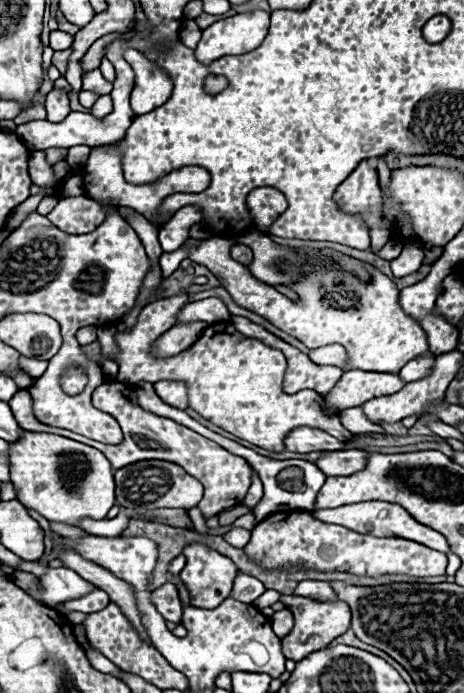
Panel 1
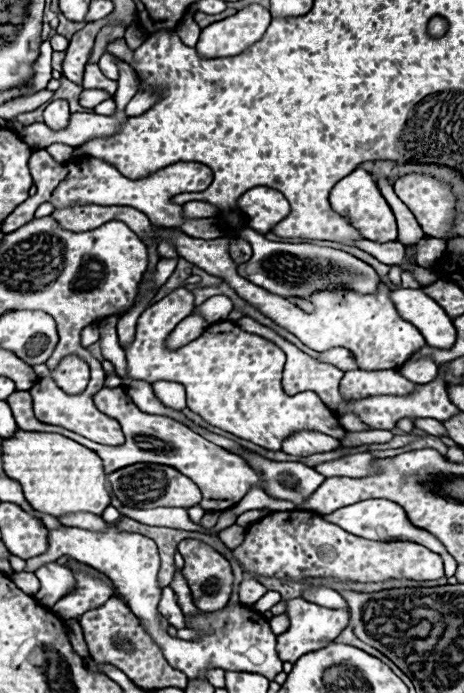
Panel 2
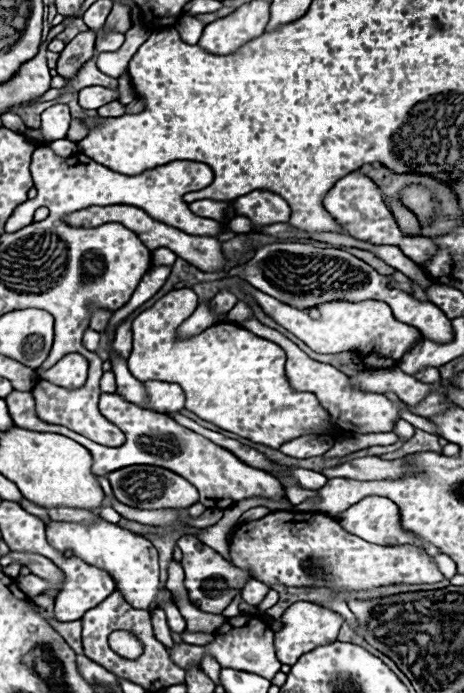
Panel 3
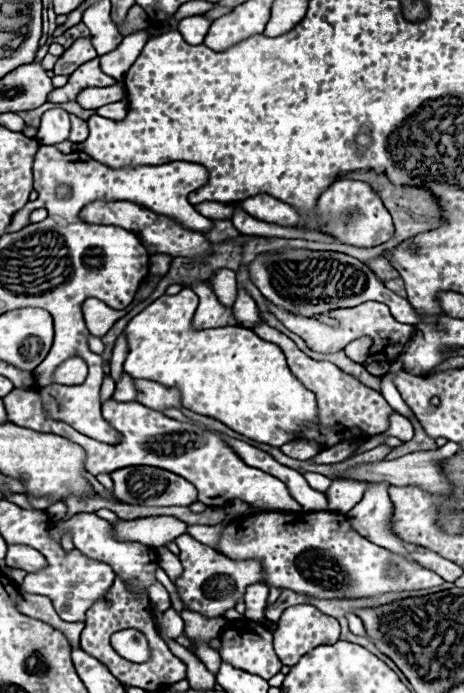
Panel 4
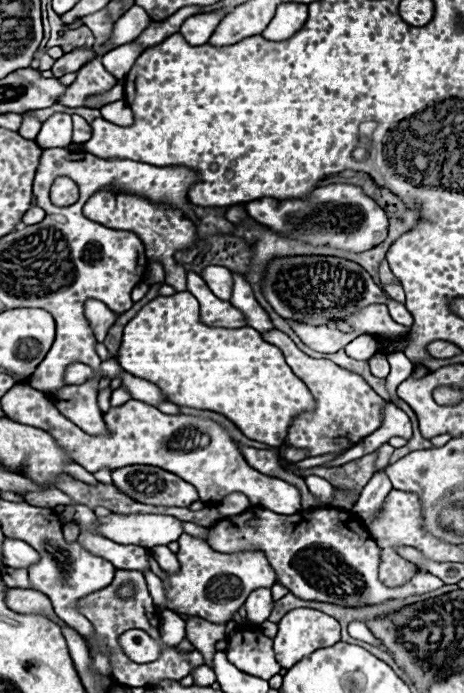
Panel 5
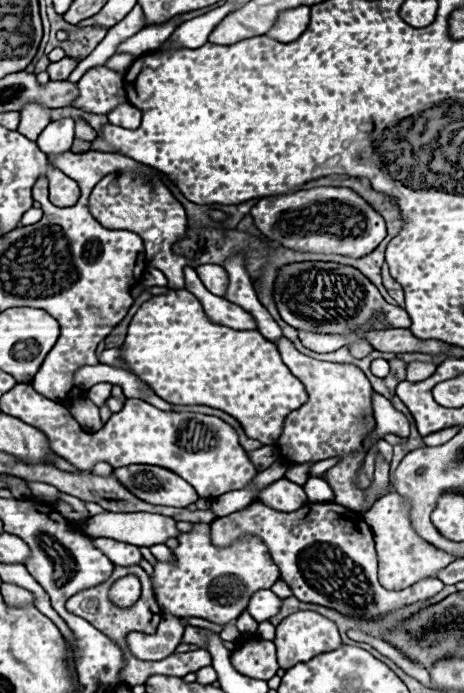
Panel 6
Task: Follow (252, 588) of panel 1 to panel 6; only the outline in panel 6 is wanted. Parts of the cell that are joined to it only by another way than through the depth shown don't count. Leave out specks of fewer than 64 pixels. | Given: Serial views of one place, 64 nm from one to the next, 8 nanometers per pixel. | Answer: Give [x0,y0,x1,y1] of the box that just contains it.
[248,590,282,624]

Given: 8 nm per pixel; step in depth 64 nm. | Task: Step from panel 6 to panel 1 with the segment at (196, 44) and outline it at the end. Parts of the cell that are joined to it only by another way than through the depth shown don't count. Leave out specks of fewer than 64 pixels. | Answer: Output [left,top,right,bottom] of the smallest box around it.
[180,20,202,48]

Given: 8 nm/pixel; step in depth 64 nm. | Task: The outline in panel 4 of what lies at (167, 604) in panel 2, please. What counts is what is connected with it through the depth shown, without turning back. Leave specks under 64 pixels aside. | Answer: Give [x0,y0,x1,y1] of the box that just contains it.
[162,608,184,640]

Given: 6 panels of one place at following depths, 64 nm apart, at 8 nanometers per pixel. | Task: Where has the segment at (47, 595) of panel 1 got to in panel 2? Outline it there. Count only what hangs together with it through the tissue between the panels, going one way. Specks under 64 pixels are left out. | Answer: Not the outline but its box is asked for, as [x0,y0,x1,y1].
[36,562,74,606]

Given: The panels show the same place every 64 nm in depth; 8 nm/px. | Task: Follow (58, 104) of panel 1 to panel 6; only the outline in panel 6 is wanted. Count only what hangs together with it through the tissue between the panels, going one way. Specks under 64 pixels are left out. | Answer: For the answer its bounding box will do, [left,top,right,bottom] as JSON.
[38,120,74,156]

